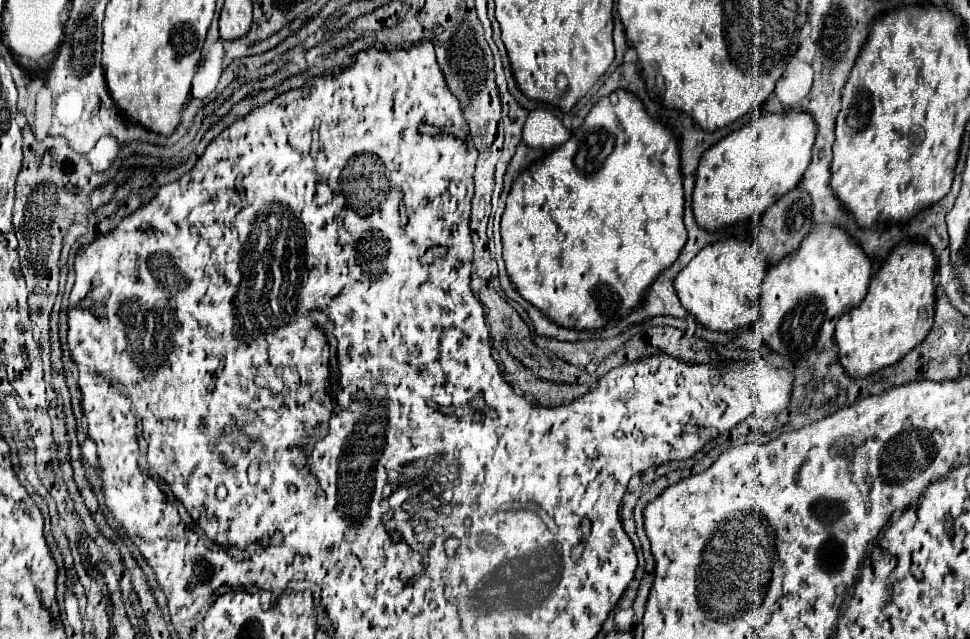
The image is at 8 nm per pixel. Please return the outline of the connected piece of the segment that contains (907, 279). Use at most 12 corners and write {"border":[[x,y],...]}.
{"border":[[901,241],[835,327],[867,377],[933,325],[933,247]]}

